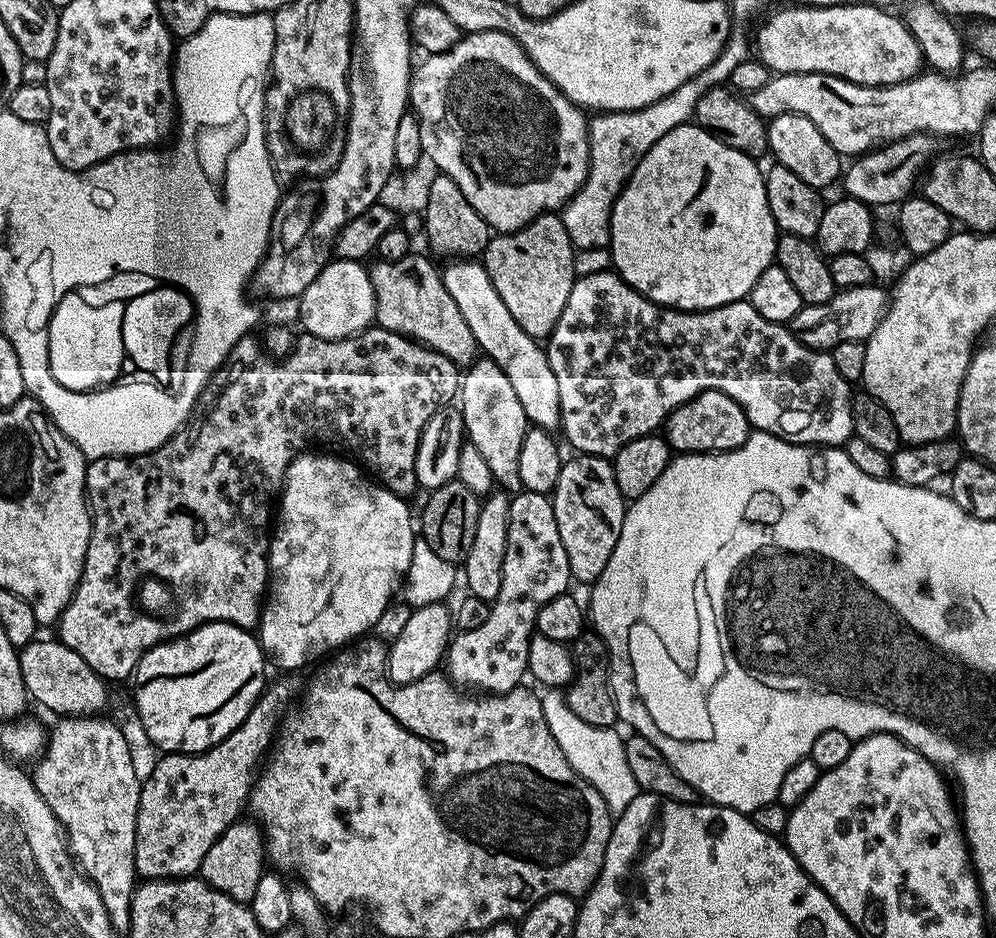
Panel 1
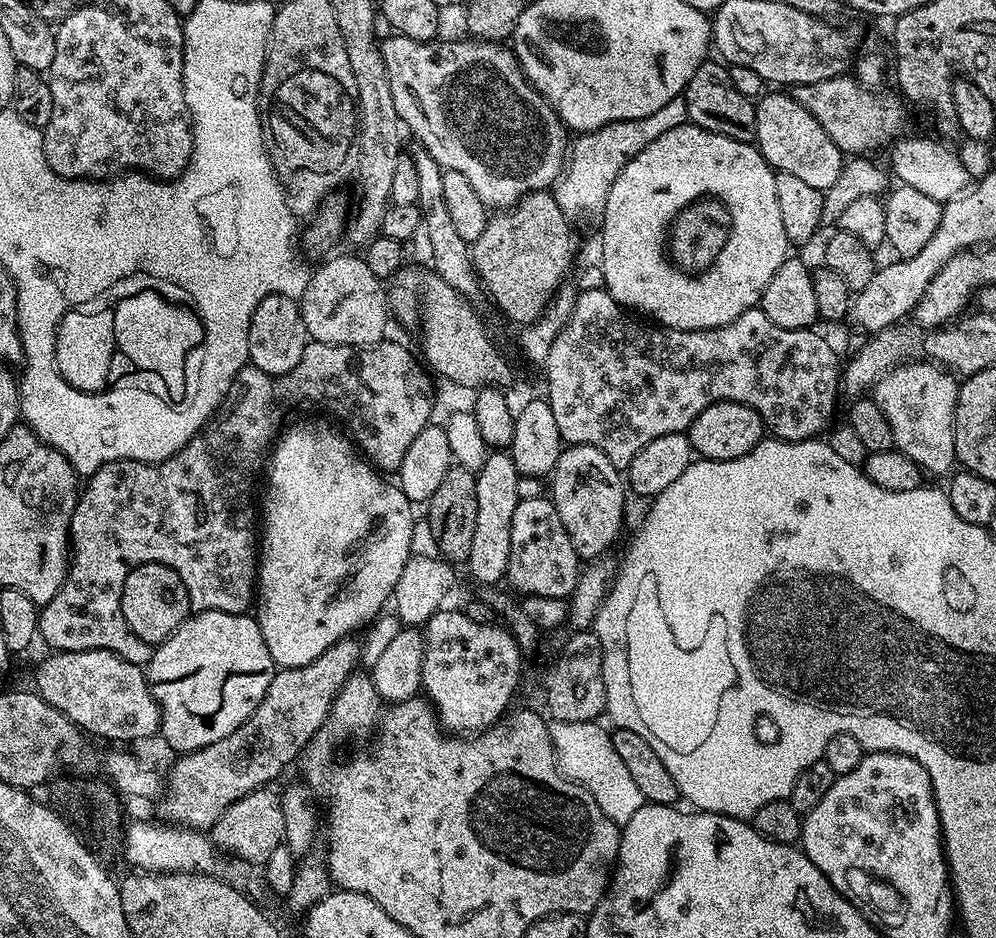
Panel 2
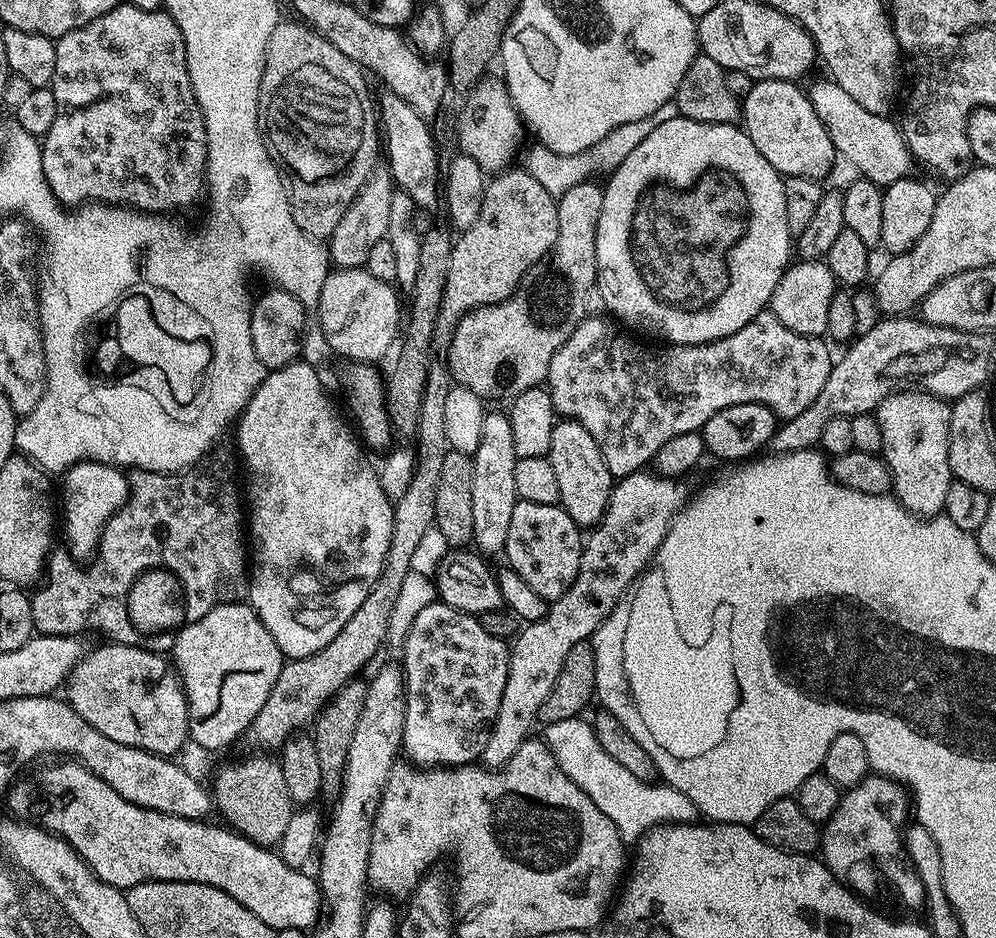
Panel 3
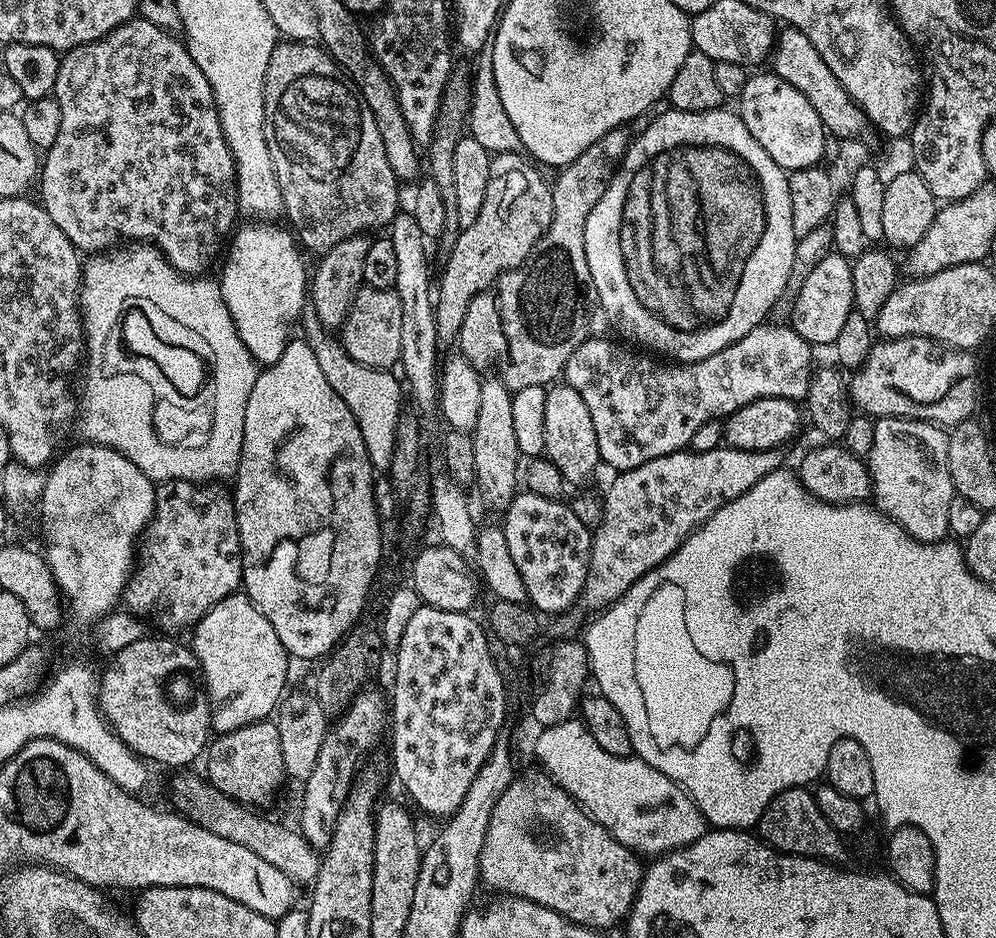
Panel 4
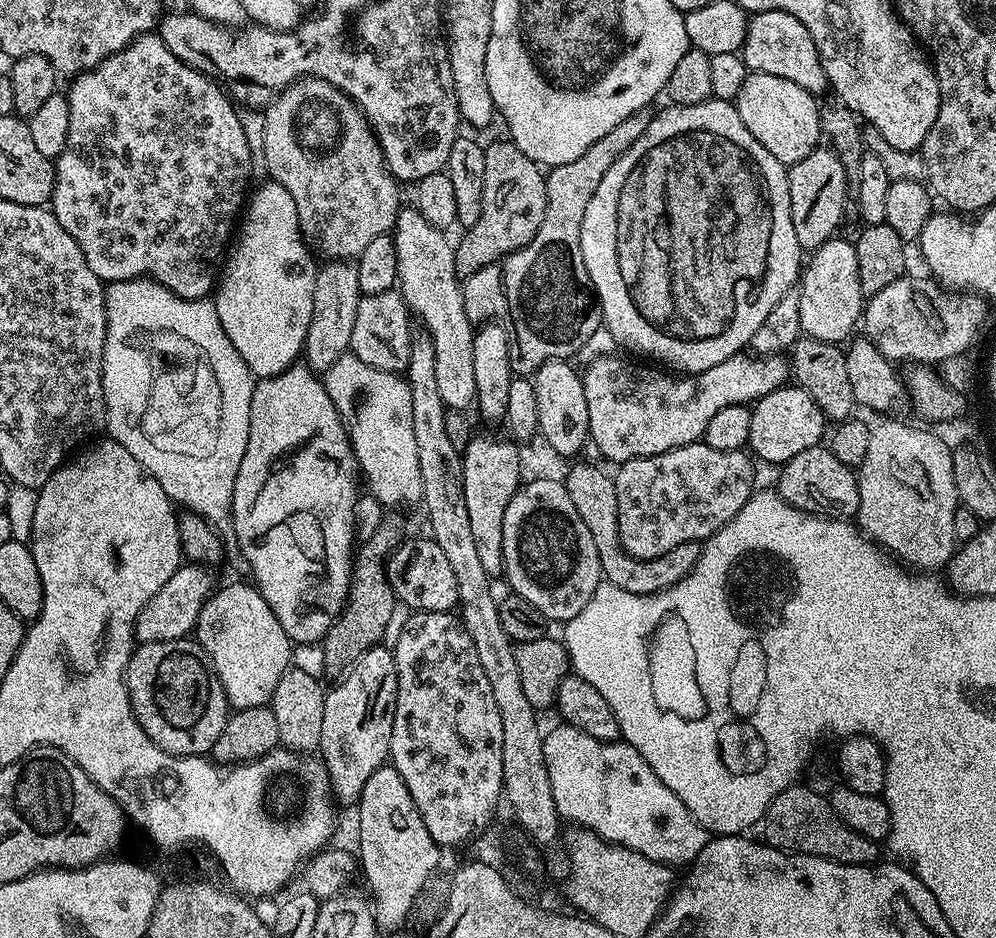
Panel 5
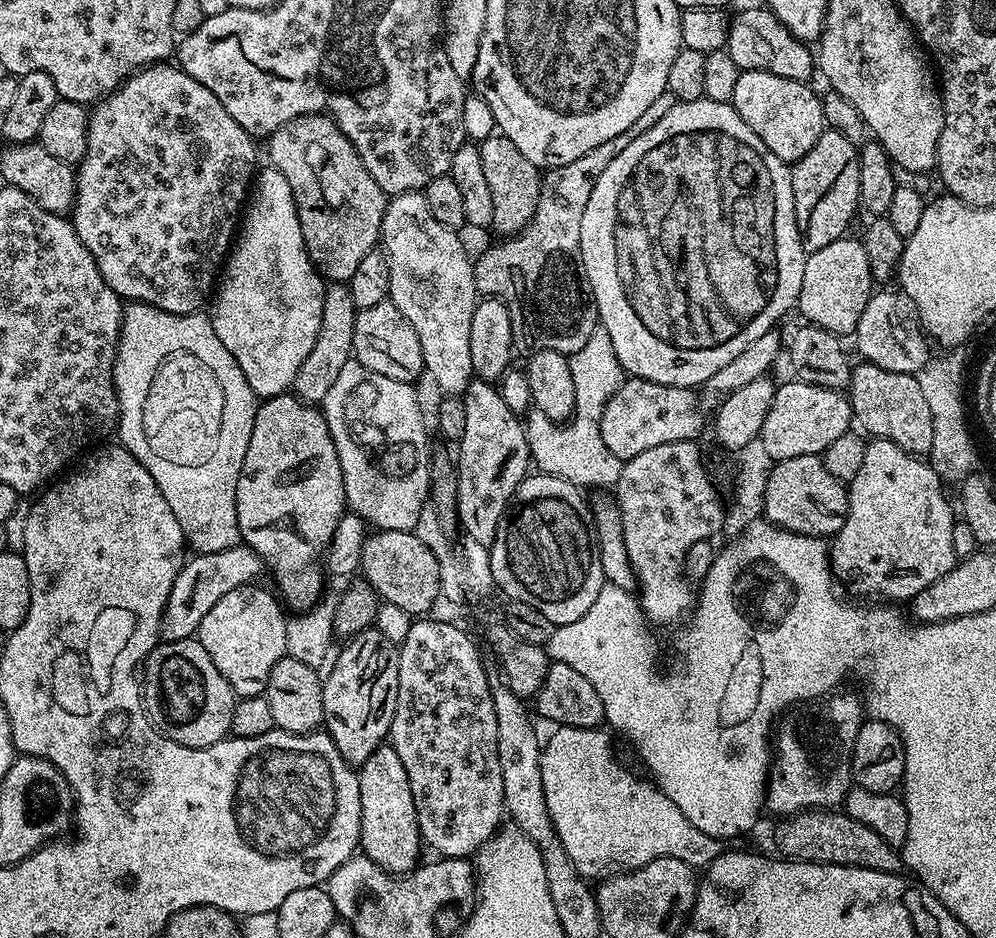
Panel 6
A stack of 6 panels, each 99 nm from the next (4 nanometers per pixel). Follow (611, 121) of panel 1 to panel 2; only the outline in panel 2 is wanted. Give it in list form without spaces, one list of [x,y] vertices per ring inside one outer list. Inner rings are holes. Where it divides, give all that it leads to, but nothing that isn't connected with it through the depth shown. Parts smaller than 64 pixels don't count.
[[[677,98],[666,102],[666,106],[662,106],[662,110],[657,110],[655,114],[650,114],[646,118],[610,122],[593,132],[579,133],[571,141],[564,170],[560,174],[560,179],[554,185],[554,195],[558,206],[562,206],[562,214],[566,214],[569,221],[572,222],[576,222],[579,216],[599,217],[606,206],[606,198],[610,194],[610,186],[614,186],[614,178],[618,178],[618,174],[622,174],[622,166],[626,166],[626,162],[630,162],[630,158],[634,158],[639,152],[646,150],[646,146],[650,146],[650,142],[654,142],[654,138],[666,134],[666,130],[687,123],[689,123],[689,118],[686,114],[686,106],[683,99]]]

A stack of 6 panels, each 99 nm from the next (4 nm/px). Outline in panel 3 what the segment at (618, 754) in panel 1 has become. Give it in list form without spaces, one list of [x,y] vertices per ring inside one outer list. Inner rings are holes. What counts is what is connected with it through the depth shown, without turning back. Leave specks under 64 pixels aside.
[[[575,716],[562,722],[554,722],[543,729],[542,739],[554,754],[558,766],[577,784],[582,791],[614,822],[620,831],[620,838],[625,842],[639,841],[652,828],[660,824],[690,824],[697,819],[698,813],[694,802],[682,794],[682,790],[674,790],[674,786],[663,782],[643,780],[630,774],[619,762],[614,762],[602,746],[598,746],[598,738],[594,738],[594,730],[587,719]]]

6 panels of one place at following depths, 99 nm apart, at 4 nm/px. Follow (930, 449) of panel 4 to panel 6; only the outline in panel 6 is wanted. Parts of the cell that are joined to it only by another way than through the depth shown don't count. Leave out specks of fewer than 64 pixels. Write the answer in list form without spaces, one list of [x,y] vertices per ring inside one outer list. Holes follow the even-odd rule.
[[[873,439],[866,447],[866,458],[862,458],[858,474],[854,474],[847,485],[848,515],[830,544],[833,573],[840,577],[853,572],[860,576],[856,580],[856,588],[862,595],[881,596],[884,602],[911,601],[913,596],[926,590],[930,582],[938,582],[942,574],[958,563],[958,557],[954,554],[954,504],[948,501],[944,487],[945,481],[932,469],[927,459],[913,456],[889,440]]]

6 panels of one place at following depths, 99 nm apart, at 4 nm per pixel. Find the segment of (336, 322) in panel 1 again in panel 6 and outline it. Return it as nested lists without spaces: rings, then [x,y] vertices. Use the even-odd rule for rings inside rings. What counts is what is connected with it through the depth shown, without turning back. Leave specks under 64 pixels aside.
[[[389,299],[378,302],[378,306],[357,311],[352,350],[355,360],[374,374],[398,378],[398,382],[407,384],[419,381],[419,376],[425,375],[422,342],[418,342],[418,334],[414,334],[414,326],[406,322],[402,310]]]

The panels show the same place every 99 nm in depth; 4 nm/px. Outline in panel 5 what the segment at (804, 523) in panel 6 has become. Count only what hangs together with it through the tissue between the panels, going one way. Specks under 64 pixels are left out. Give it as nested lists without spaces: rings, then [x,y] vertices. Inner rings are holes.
[[[817,446],[794,454],[782,465],[778,491],[791,508],[813,512],[815,516],[852,518],[860,510],[860,481],[853,469],[847,468],[826,446]]]

